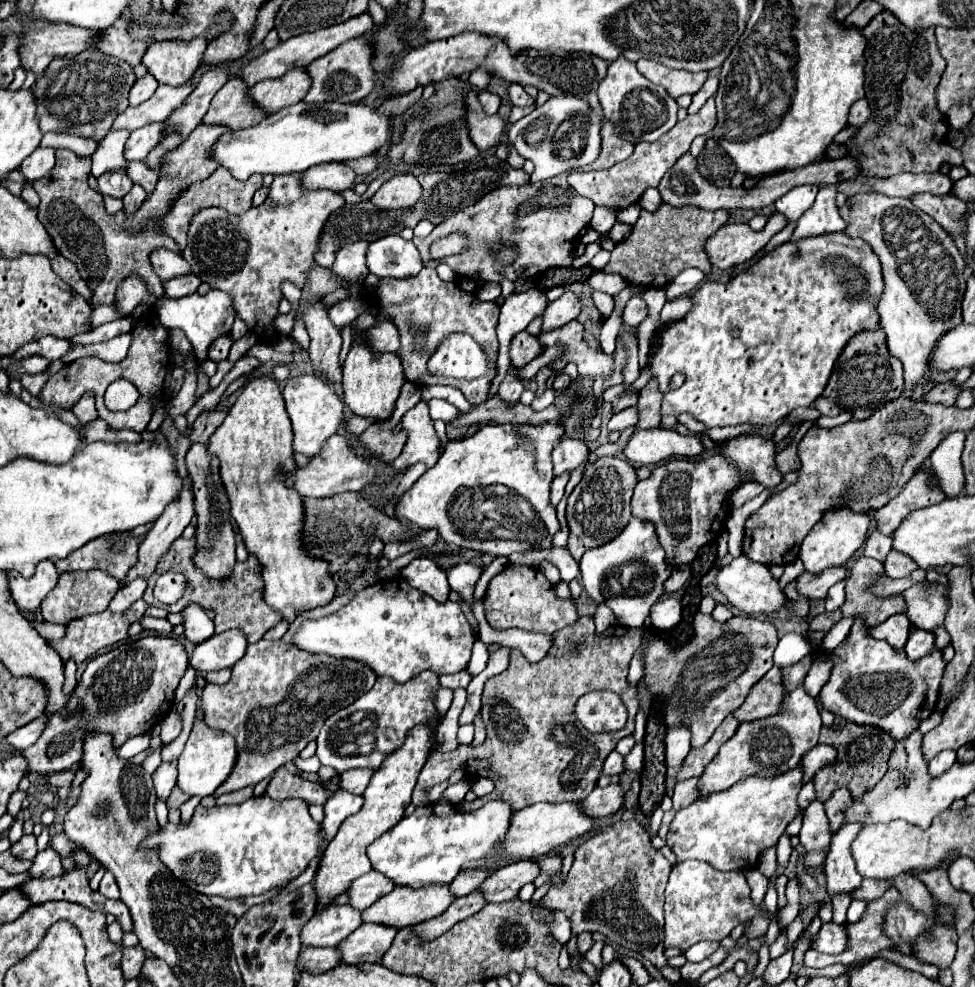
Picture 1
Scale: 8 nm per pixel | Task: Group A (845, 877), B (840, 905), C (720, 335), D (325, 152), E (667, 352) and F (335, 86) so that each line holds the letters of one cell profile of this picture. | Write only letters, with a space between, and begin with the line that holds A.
A
B
C E
D
F

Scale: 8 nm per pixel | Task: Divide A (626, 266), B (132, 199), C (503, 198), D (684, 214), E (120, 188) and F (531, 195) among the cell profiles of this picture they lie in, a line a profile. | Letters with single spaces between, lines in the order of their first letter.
A D
B
C F
E

